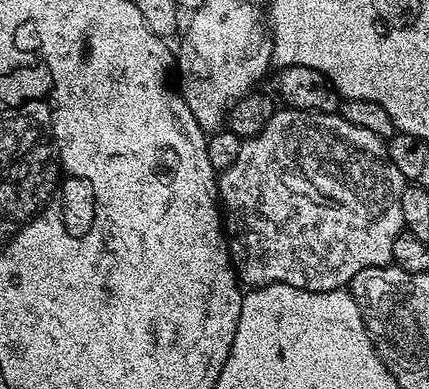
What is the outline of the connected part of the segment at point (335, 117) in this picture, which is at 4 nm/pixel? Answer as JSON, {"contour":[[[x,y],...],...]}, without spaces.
{"contour":[[[278,108],[267,119],[267,127],[259,131],[259,135],[244,138],[239,147],[239,156],[231,167],[220,170],[217,178],[217,196],[223,214],[223,228],[229,242],[229,257],[237,270],[237,280],[242,286],[261,289],[264,285],[286,285],[299,287],[316,293],[326,293],[332,289],[345,289],[349,280],[359,271],[367,267],[383,267],[392,262],[391,246],[405,229],[403,219],[403,203],[401,196],[407,182],[399,175],[399,167],[391,163],[389,146],[382,138],[371,135],[371,131],[363,131],[363,127],[355,127],[355,123],[347,123],[340,112],[312,113],[302,109]]]}

